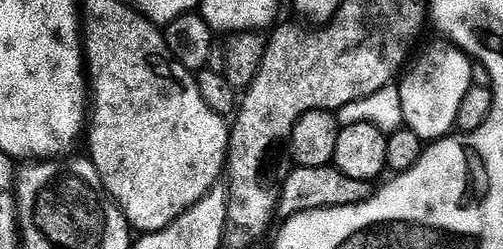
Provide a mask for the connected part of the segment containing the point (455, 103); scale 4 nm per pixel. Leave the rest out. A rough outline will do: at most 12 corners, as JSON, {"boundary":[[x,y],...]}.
{"boundary":[[430,44],[398,83],[404,126],[453,134],[474,87],[473,60]]}

